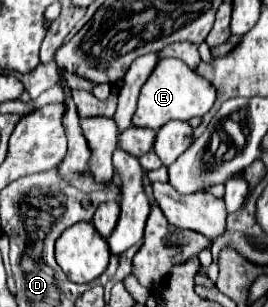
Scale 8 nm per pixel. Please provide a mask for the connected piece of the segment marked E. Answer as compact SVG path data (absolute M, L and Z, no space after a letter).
M161 59L139 93L137 111L133 125L161 129L171 119L189 121L191 117L203 117L215 103L215 87L201 77L195 69L185 65L181 59Z

